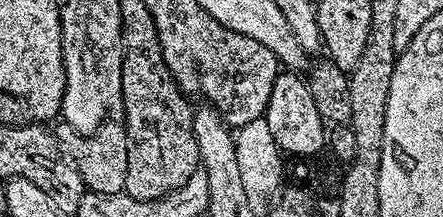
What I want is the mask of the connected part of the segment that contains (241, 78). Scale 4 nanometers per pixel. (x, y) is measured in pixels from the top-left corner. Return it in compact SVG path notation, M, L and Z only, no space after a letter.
M220 23L216 27L221 27L226 32L226 39L216 41L214 47L220 47L220 55L216 59L214 71L210 73L208 81L208 91L200 91L201 96L207 102L215 106L222 107L226 101L226 96L230 93L230 117L228 121L231 126L241 127L252 123L252 119L263 116L268 107L268 99L272 95L272 83L278 78L280 66L276 55L264 47L264 43L256 43L256 39L248 39L248 35L240 35Z

